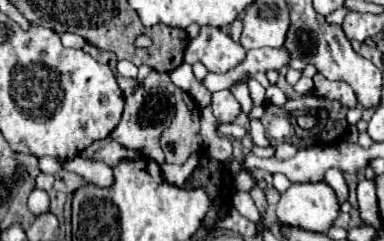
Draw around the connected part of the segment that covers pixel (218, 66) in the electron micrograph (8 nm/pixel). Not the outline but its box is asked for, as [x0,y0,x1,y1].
[184,26,246,74]

